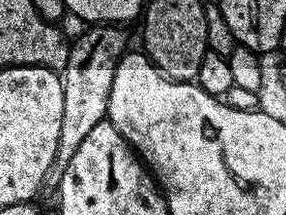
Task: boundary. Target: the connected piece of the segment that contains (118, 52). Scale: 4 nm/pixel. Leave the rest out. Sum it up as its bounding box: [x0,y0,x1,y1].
[45,25,127,188]

